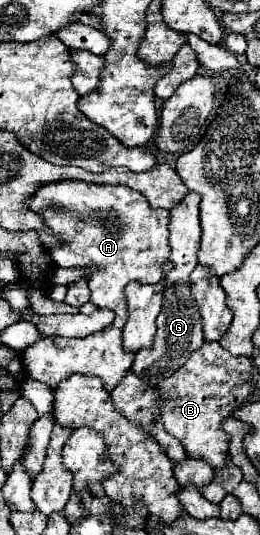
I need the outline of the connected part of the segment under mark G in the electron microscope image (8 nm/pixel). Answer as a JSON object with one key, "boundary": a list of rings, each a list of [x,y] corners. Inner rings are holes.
{"boundary":[[[174,284],[168,286],[162,294],[162,312],[156,320],[156,336],[152,342],[152,348],[136,352],[136,360],[132,364],[132,372],[150,384],[160,384],[164,378],[170,376],[190,358],[194,350],[198,350],[204,344],[204,332],[202,332],[202,320],[198,304],[190,292],[190,284]]]}

